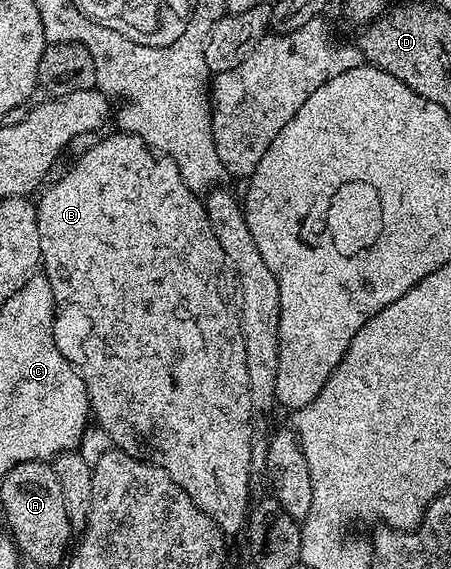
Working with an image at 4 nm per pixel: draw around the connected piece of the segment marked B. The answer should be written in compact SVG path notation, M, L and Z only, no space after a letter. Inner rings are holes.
M122 131L116 134L115 145L111 141L97 142L84 157L76 159L75 166L60 181L53 182L51 186L48 184L37 197L35 210L43 256L41 269L53 287L55 305L63 305L63 313L55 313L55 342L61 355L65 355L65 359L69 359L82 375L94 424L108 433L112 446L164 469L169 479L173 479L173 483L177 483L181 491L185 491L185 495L189 495L189 499L205 511L205 515L219 524L224 538L231 539L244 532L252 500L251 417L255 413L249 395L249 370L245 368L240 325L237 324L239 308L233 307L229 280L231 264L227 262L225 251L221 251L221 243L207 217L206 204L188 187L185 179L181 179L177 163L156 155L151 146L137 135Z

